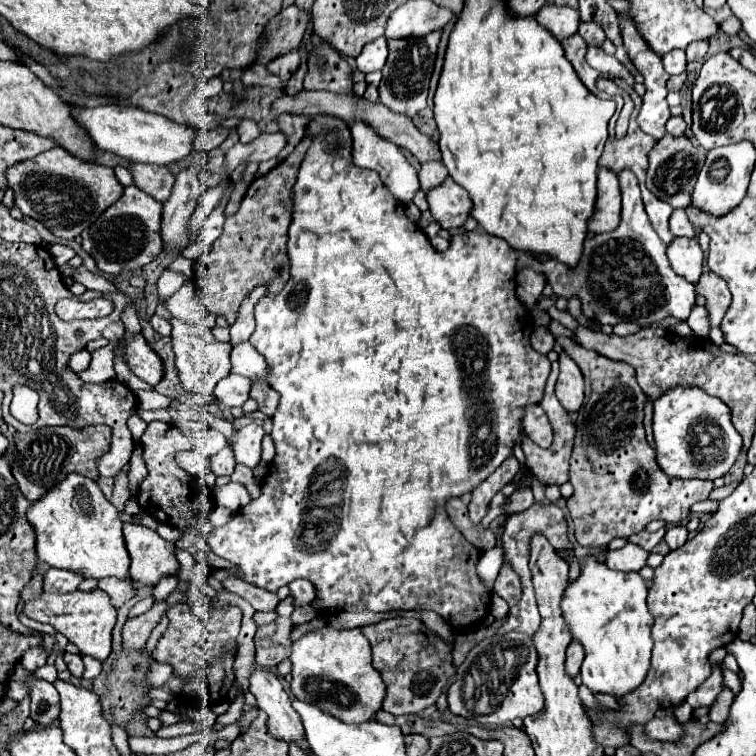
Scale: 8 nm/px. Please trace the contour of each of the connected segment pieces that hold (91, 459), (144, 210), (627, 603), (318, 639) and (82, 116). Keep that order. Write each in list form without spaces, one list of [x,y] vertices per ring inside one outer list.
[[[91,425],[83,429],[73,427],[41,427],[31,433],[15,433],[15,447],[17,457],[11,465],[13,477],[17,479],[23,495],[29,501],[39,499],[47,489],[51,489],[55,483],[63,481],[67,473],[81,473],[89,479],[99,477],[97,461],[103,453],[109,451],[111,443],[111,429],[107,425]]]
[[[135,185],[125,187],[123,197],[115,201],[89,229],[81,233],[83,249],[95,259],[99,271],[103,273],[129,273],[147,263],[151,263],[159,253],[163,253],[161,237],[161,215],[163,203],[139,191]]]
[[[587,555],[581,561],[581,575],[575,581],[567,583],[567,589],[561,597],[561,611],[563,619],[569,625],[573,641],[581,643],[585,651],[585,659],[581,665],[581,677],[583,683],[593,693],[609,693],[615,697],[625,695],[625,691],[631,691],[643,683],[647,669],[649,669],[649,657],[651,657],[651,625],[653,617],[647,611],[647,587],[639,571],[613,571],[605,563],[597,561],[595,555]]]
[[[331,625],[305,633],[299,641],[293,641],[291,655],[293,679],[291,691],[297,699],[311,703],[337,717],[343,723],[371,721],[375,711],[381,709],[385,683],[379,671],[371,665],[371,647],[361,627],[335,629]]]
[[[101,105],[101,107],[75,107],[71,113],[83,127],[89,131],[95,145],[103,151],[111,151],[123,159],[149,163],[149,165],[167,165],[187,157],[193,151],[193,141],[197,129],[189,125],[179,125],[163,115],[155,115],[135,107],[115,107],[115,105]]]

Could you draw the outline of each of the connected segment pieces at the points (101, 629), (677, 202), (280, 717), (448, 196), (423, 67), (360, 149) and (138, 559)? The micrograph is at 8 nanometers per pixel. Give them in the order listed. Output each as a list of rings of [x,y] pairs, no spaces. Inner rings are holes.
[[[75,589],[71,593],[41,591],[41,595],[37,595],[37,599],[23,603],[23,613],[35,621],[53,625],[71,643],[75,643],[83,655],[91,655],[91,657],[103,661],[111,651],[111,629],[115,625],[117,611],[115,611],[115,607],[111,607],[107,593],[101,589],[93,589],[93,591]]]
[[[665,135],[649,153],[649,173],[647,173],[647,189],[659,197],[661,201],[669,203],[673,209],[685,209],[691,203],[691,193],[695,189],[695,179],[699,175],[699,167],[705,163],[705,153],[701,153],[693,143],[681,135],[671,137]]]
[[[255,663],[249,675],[249,691],[255,695],[257,707],[269,715],[269,727],[277,739],[307,745],[301,719],[291,707],[291,699],[283,691],[283,685],[277,675]]]
[[[451,177],[443,181],[439,189],[427,195],[429,211],[441,225],[441,229],[459,229],[471,217],[471,199],[463,187],[459,187]]]
[[[433,31],[425,37],[411,37],[411,39],[389,39],[389,59],[383,67],[383,79],[379,87],[379,101],[395,113],[403,113],[413,117],[427,105],[427,89],[429,77],[437,53],[441,31]]]
[[[353,121],[351,123],[351,135],[353,135],[353,161],[359,165],[359,167],[365,167],[365,169],[373,169],[381,175],[383,183],[389,187],[389,191],[401,201],[401,203],[411,203],[413,197],[417,195],[417,191],[421,189],[421,183],[419,183],[419,177],[417,177],[417,171],[415,167],[403,157],[403,153],[399,151],[399,147],[395,147],[395,143],[375,135],[375,131],[363,123],[363,121]]]
[[[123,525],[125,545],[131,555],[131,579],[145,587],[155,587],[163,577],[179,575],[175,543],[161,539],[145,525]]]

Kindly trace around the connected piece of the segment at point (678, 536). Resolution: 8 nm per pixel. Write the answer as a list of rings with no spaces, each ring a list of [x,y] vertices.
[[[673,525],[673,527],[669,527],[667,533],[665,533],[665,541],[667,541],[669,549],[681,547],[681,545],[687,541],[687,533],[689,533],[689,531],[687,531],[683,525]]]

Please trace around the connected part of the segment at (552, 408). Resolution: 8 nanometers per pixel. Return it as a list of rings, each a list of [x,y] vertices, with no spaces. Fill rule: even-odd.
[[[553,363],[553,369],[549,373],[549,379],[547,379],[547,385],[545,385],[545,393],[543,393],[543,399],[541,399],[541,407],[543,411],[547,413],[549,417],[549,423],[553,427],[553,443],[551,447],[547,449],[541,449],[539,445],[535,445],[529,437],[523,437],[521,439],[521,447],[525,451],[525,463],[527,467],[537,475],[537,479],[543,483],[543,485],[561,485],[569,479],[569,457],[571,457],[571,449],[573,449],[573,437],[575,437],[575,427],[573,427],[573,421],[569,417],[569,413],[563,409],[563,405],[557,401],[553,389],[555,389],[555,381],[557,381],[557,363]]]

